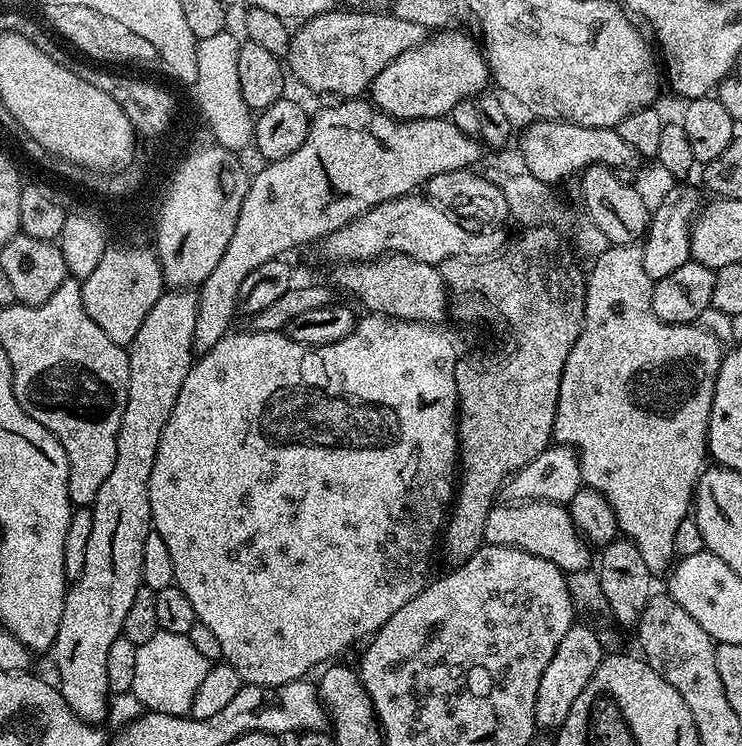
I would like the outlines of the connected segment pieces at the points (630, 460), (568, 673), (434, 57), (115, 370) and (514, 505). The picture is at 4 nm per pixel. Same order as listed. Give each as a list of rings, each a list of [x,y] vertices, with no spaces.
[[[639,243],[614,244],[605,247],[600,256],[586,272],[584,286],[584,325],[578,334],[578,342],[570,350],[570,358],[566,358],[566,366],[562,370],[562,382],[558,394],[558,406],[554,414],[552,439],[557,445],[576,449],[580,460],[580,478],[585,488],[597,491],[613,508],[617,518],[619,531],[627,539],[638,546],[638,554],[646,561],[646,566],[653,574],[664,574],[671,569],[676,551],[674,550],[674,534],[683,520],[689,519],[690,505],[694,500],[696,481],[706,467],[708,455],[708,419],[714,398],[714,386],[718,378],[718,370],[726,355],[726,348],[720,345],[720,340],[712,332],[704,328],[696,328],[695,323],[667,324],[662,322],[652,309],[652,286],[654,281],[646,274],[643,265],[645,249]]]
[[[573,622],[570,630],[558,642],[558,650],[554,650],[554,658],[550,658],[550,666],[542,670],[542,682],[538,682],[536,695],[536,727],[559,730],[566,722],[566,714],[570,714],[570,706],[574,706],[574,698],[582,694],[582,690],[590,682],[590,678],[604,661],[605,652],[598,644],[594,630],[579,622]]]
[[[440,30],[418,46],[398,54],[398,58],[394,58],[394,62],[390,62],[390,66],[372,80],[371,103],[393,120],[438,120],[451,114],[458,102],[479,96],[490,84],[488,64],[477,39],[465,34],[462,30]]]
[[[53,298],[46,301],[45,304],[39,304],[38,306],[17,302],[7,309],[8,332],[12,335],[12,344],[9,343],[7,345],[8,357],[12,363],[12,385],[14,386],[16,401],[20,403],[22,410],[26,410],[26,414],[30,414],[30,418],[34,418],[34,422],[46,426],[46,430],[50,430],[50,434],[54,434],[54,438],[58,438],[60,444],[66,450],[66,458],[68,459],[68,493],[73,505],[90,506],[95,502],[98,490],[102,490],[102,482],[106,482],[106,478],[110,478],[110,470],[114,470],[116,435],[120,429],[122,414],[126,410],[126,398],[128,397],[128,353],[125,345],[111,340],[100,329],[98,322],[94,322],[94,318],[90,318],[90,314],[86,314],[84,308],[77,307],[75,303],[72,303],[73,305],[60,305],[58,301],[59,299]]]
[[[545,500],[497,503],[490,514],[486,514],[484,543],[521,548],[538,558],[554,562],[554,566],[558,566],[565,574],[582,571],[590,564],[590,544],[576,528],[569,509],[563,504],[551,504]]]

